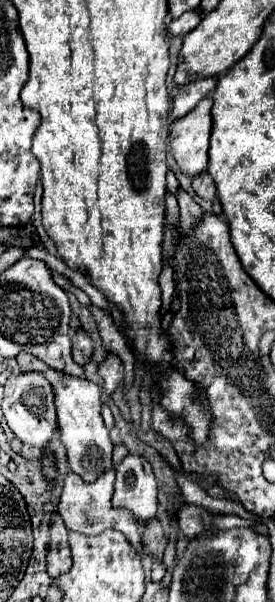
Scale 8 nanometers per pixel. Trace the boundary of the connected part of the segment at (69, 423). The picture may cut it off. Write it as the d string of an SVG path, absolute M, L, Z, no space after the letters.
M19 354L17 356L17 362L21 366L23 372L29 372L29 370L39 370L41 374L45 374L45 378L51 382L53 390L55 390L55 406L57 406L57 418L59 418L59 428L61 428L61 438L63 438L63 444L67 448L67 456L69 456L69 468L83 476L85 482L93 482L96 478L87 478L87 468L89 468L89 462L91 460L97 460L101 458L101 464L103 464L103 470L111 470L111 450L113 450L113 444L111 444L111 438L109 438L109 430L105 428L103 424L103 418L101 418L101 386L87 380L79 380L79 378L71 378L63 372L57 372L57 370L51 370L45 362L41 362L39 358L35 358L33 354Z

